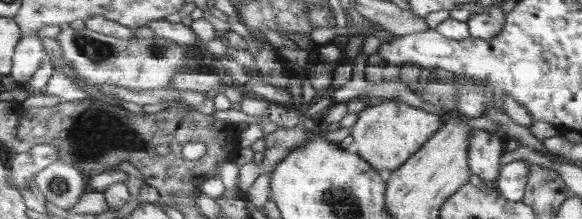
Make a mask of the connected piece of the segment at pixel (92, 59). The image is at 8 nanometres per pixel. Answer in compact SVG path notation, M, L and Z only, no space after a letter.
M71 25L61 26L58 37L64 55L73 62L77 74L91 84L111 84L127 89L157 89L172 84L176 72L187 71L199 64L197 53L192 47L183 47L169 39L125 39L99 33L96 30L73 29Z

